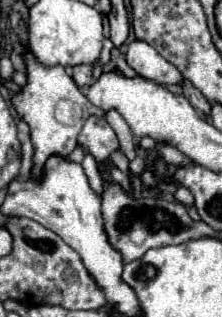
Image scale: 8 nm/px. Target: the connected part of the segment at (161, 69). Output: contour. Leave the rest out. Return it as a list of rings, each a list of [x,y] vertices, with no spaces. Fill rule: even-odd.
[[[133,40],[125,52],[127,64],[143,78],[149,78],[161,86],[165,84],[183,84],[181,72],[167,62],[153,46],[141,40]]]

